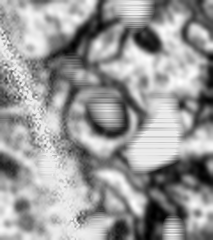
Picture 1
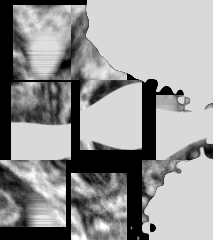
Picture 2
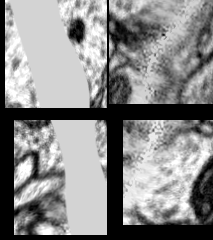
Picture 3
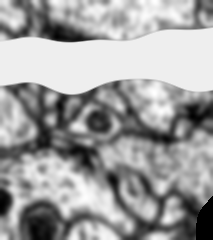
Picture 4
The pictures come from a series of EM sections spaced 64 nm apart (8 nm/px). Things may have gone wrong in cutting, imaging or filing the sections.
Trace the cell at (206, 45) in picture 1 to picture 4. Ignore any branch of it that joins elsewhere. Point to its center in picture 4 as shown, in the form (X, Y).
(210, 20)

